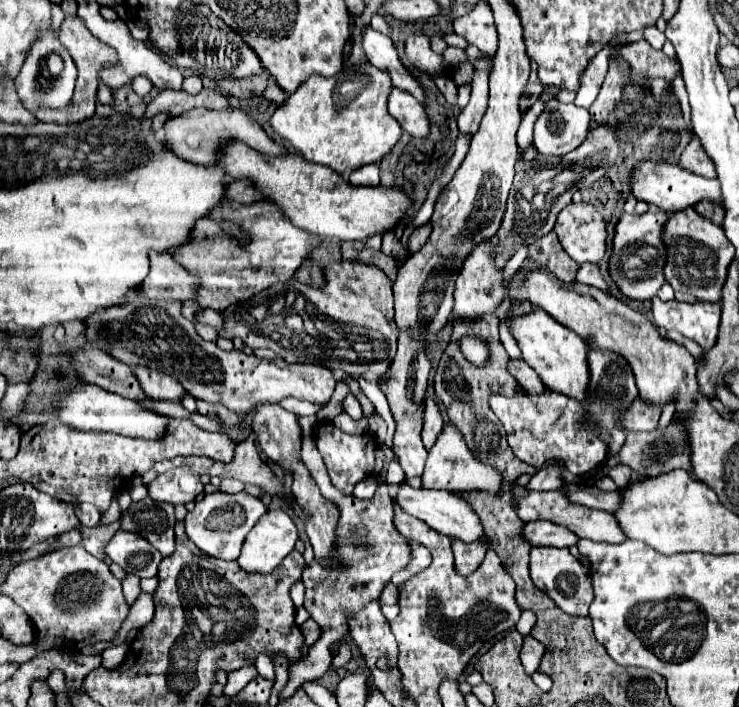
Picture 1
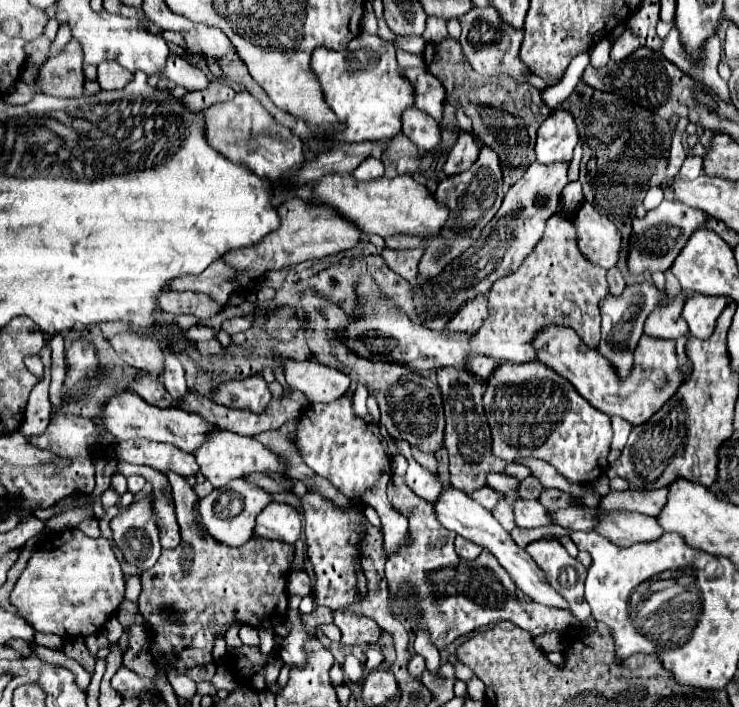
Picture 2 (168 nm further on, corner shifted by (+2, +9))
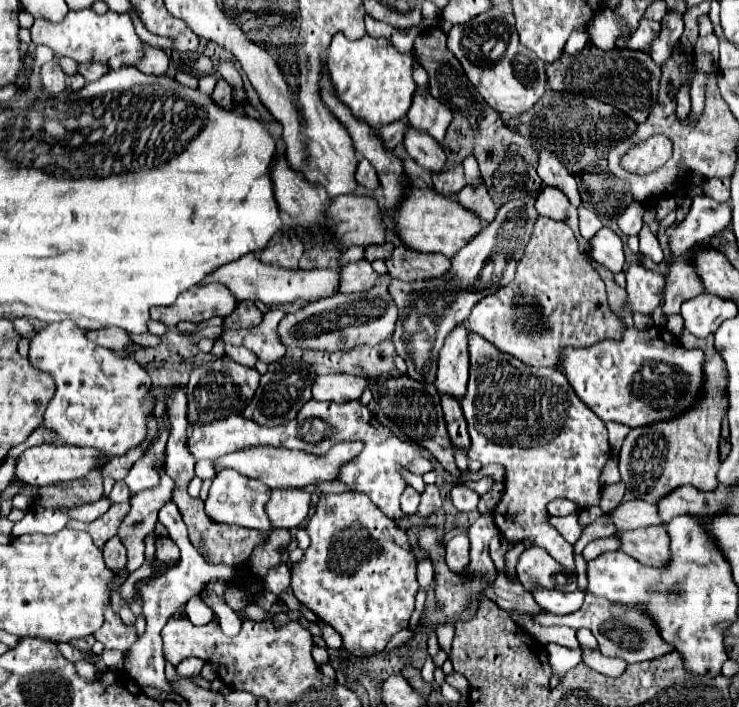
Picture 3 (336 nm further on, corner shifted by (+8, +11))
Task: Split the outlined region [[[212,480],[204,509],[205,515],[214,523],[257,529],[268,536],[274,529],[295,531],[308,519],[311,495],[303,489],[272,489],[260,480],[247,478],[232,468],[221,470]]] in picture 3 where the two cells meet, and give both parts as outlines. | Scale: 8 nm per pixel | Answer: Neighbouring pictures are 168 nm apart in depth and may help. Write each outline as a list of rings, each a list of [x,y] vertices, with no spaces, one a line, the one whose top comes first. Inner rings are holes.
[[[225,468],[212,478],[209,495],[204,502],[205,515],[214,523],[239,525],[245,528],[262,531],[265,536],[274,532],[269,518],[266,515],[266,504],[271,499],[272,488],[267,487],[260,480],[254,480],[243,476],[232,468]]]
[[[272,489],[266,515],[274,529],[297,530],[308,519],[311,495],[303,489]]]

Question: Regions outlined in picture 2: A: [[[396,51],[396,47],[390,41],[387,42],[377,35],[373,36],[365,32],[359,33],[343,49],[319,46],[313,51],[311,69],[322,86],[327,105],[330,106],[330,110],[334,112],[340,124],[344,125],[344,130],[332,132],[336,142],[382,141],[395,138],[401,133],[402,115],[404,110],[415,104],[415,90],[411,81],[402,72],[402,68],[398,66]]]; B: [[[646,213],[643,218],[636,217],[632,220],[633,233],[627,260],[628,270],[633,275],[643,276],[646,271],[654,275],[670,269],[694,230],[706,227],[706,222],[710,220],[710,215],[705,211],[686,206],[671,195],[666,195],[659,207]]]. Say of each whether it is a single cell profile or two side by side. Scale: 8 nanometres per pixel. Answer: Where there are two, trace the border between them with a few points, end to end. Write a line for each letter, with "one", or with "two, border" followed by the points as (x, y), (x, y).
A: one
B: one

